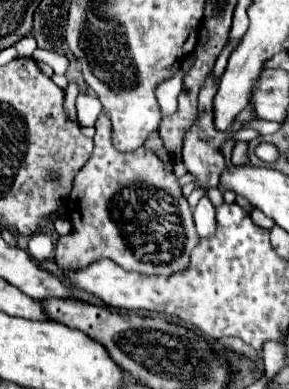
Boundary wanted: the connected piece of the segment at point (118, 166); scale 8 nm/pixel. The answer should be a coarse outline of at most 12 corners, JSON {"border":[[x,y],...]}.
{"border":[[109,113],[67,201],[57,265],[171,275],[199,243],[159,133]]}

